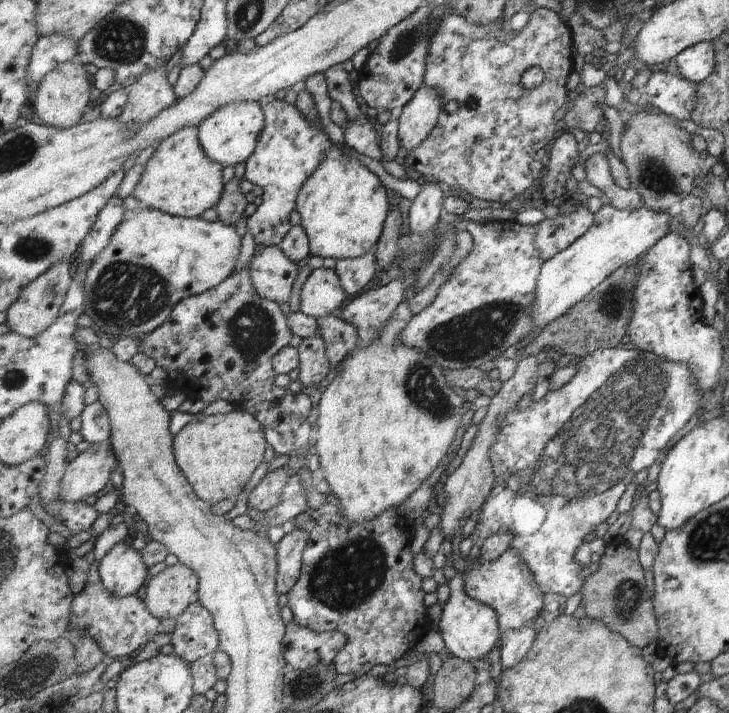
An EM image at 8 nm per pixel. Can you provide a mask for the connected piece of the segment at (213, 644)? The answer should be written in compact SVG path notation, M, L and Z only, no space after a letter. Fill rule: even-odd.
M200 602L193 603L176 619L171 644L174 648L173 654L181 657L189 664L193 664L200 658L217 652L220 645L220 636L214 627L213 615Z

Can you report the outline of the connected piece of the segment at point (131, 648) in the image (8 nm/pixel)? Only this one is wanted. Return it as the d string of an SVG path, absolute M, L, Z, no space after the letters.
M121 523L118 527L111 526L107 529L97 540L96 544L93 546L94 561L89 567L87 580L83 590L80 593L74 595L72 600L72 614L70 616L70 625L68 626L69 640L71 643L76 644L76 642L82 637L91 636L97 641L101 650L107 655L113 658L118 658L121 661L126 661L129 654L133 654L137 648L149 644L159 632L162 630L159 628L161 626L161 620L148 609L148 604L145 600L141 600L137 595L129 595L126 597L120 597L115 593L109 592L108 589L104 588L104 581L100 577L100 564L103 557L115 546L118 542L121 542L127 538L129 535L129 529L125 523Z

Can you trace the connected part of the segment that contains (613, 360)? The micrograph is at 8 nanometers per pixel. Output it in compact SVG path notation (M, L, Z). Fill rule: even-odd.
M636 346L633 349L625 349L617 347L615 349L596 350L593 354L586 356L579 364L579 370L563 388L557 391L549 391L536 403L519 410L517 407L513 409L505 417L504 427L500 432L498 441L492 446L490 451L491 460L494 466L496 483L493 492L489 494L487 500L479 513L479 520L472 534L473 542L479 540L479 546L497 531L509 531L513 533L512 547L518 550L518 553L529 564L533 574L536 576L537 582L540 584L544 593L562 594L569 598L572 594L581 591L586 578L591 574L592 568L586 564L579 564L575 560L576 550L587 540L589 534L593 534L597 530L599 524L603 524L605 520L609 520L609 516L617 510L617 504L627 488L627 484L635 478L635 474L643 468L649 468L657 460L657 456L661 454L663 448L667 448L667 444L675 438L675 434L681 432L685 422L689 420L689 416L693 416L697 408L697 390L695 390L695 379L690 368L681 361L672 361L665 357L659 356L657 353L641 350Z

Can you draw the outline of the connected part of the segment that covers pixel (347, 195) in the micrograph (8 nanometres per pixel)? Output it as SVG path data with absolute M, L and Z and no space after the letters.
M350 143L344 147L333 144L294 204L315 256L335 260L362 257L366 252L374 251L381 238L390 209L389 190L357 160L357 151L358 146Z

